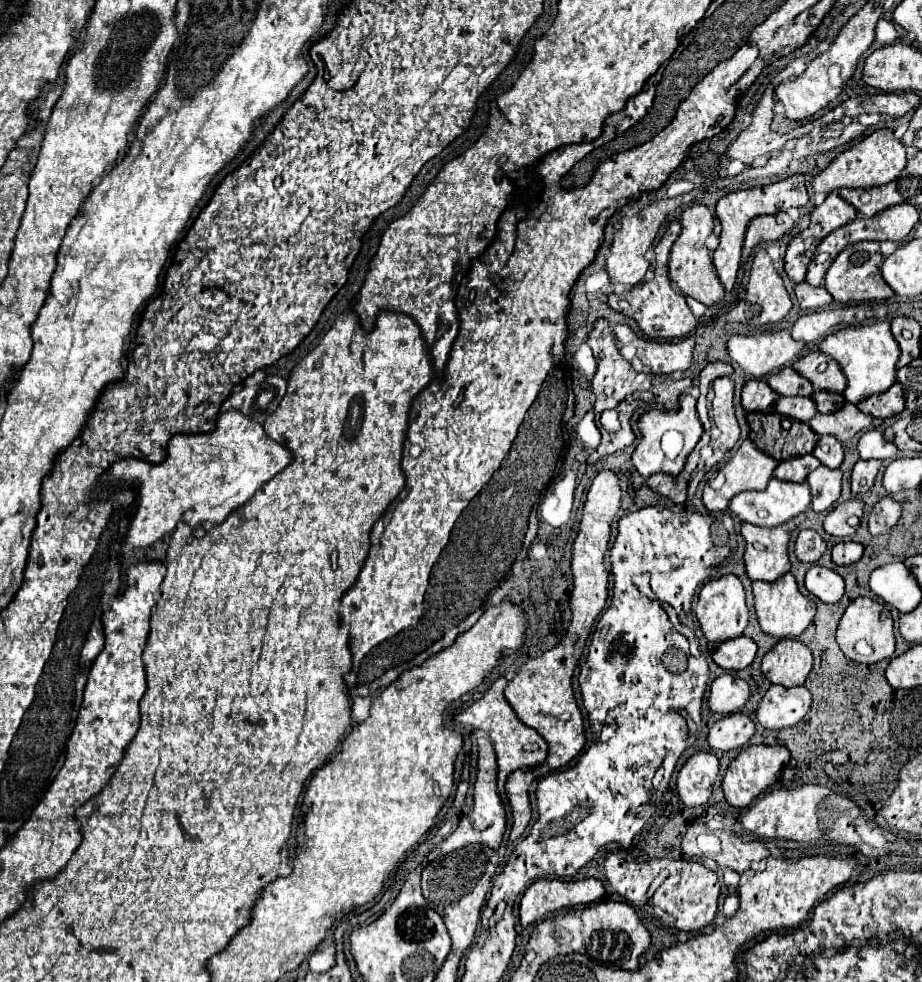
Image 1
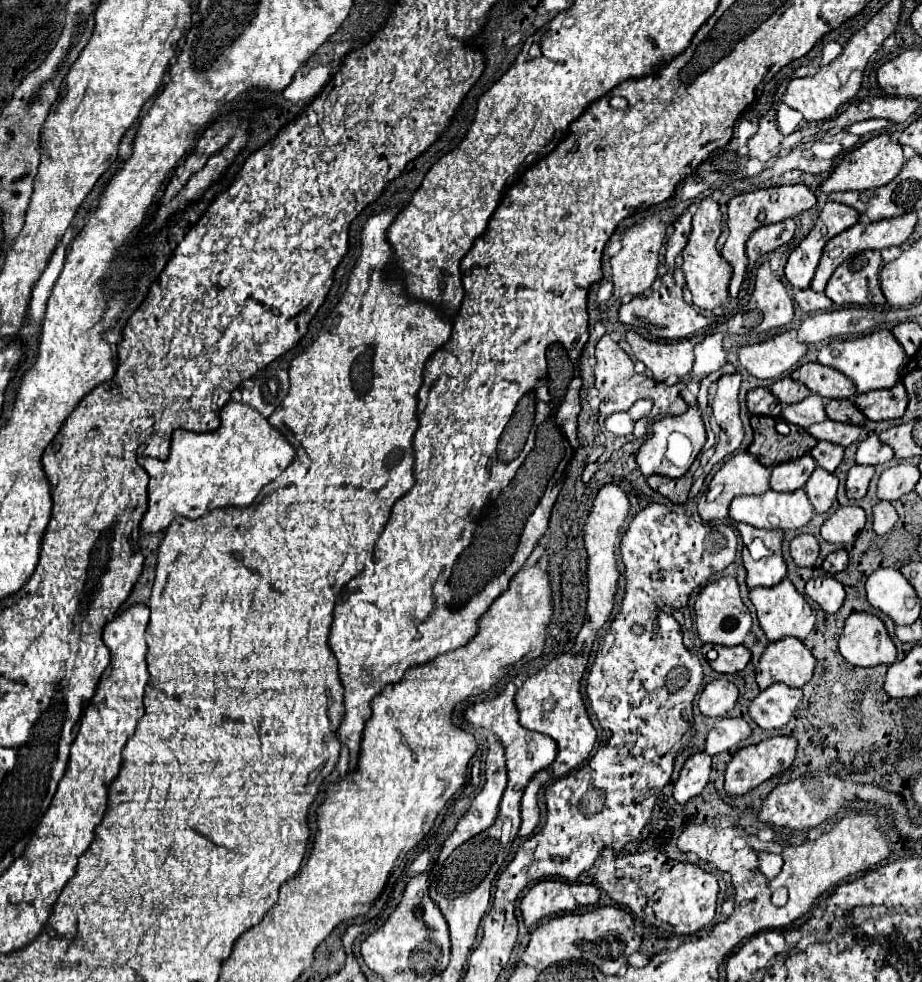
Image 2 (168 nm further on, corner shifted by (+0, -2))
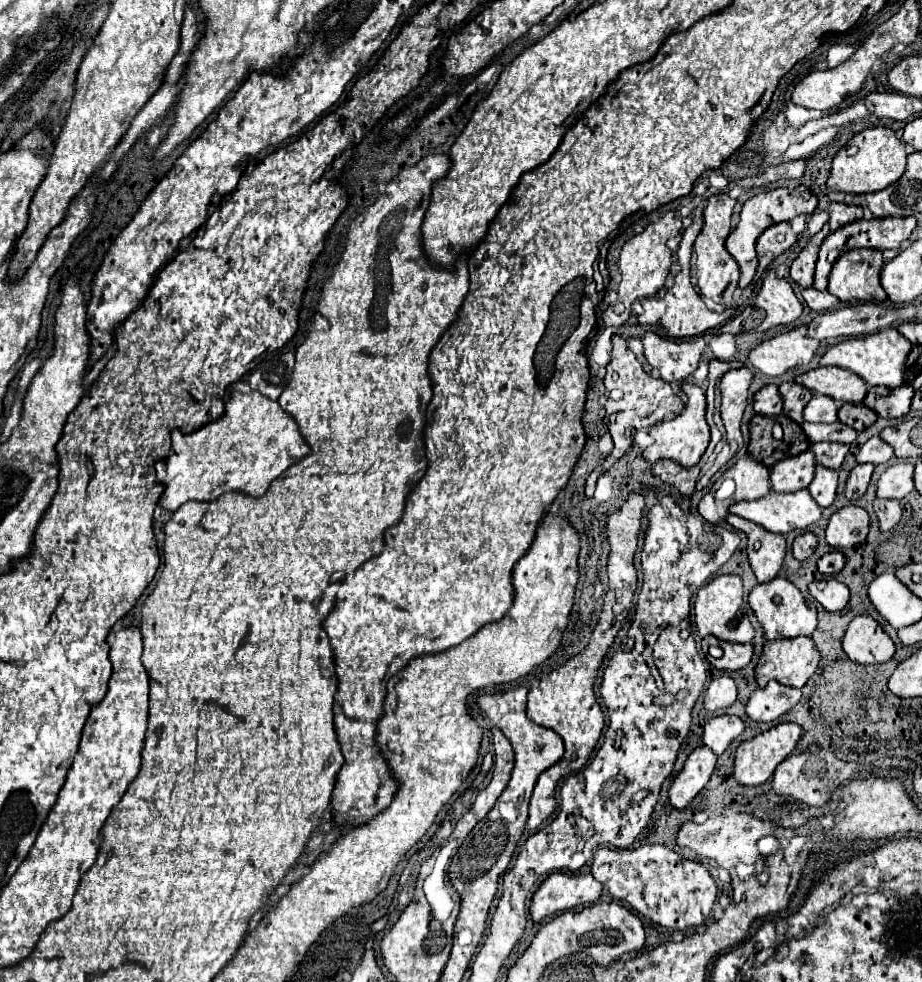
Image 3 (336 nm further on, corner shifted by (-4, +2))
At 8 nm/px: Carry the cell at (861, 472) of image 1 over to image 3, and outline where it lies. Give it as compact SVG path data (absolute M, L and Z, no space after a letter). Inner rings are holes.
M857 464L851 470L849 480L847 480L847 488L845 488L847 500L857 500L865 494L869 480L871 480L871 474L873 474L873 468L875 468L873 464Z

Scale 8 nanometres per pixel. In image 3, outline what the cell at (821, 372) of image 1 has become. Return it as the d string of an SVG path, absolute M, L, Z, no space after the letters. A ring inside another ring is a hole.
M835 366L813 368L797 376L795 382L809 388L811 392L825 394L841 402L863 402L867 394L867 384L857 374Z

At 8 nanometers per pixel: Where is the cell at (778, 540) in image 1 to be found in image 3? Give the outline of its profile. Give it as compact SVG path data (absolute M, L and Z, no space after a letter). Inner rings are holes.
M727 514L727 522L737 528L743 530L747 534L749 546L747 546L747 554L749 554L749 564L757 576L757 582L767 582L773 580L783 564L785 558L785 538L781 534L769 532L759 524L753 524L745 518L739 518L735 514ZM761 542L759 552L753 552L753 544Z

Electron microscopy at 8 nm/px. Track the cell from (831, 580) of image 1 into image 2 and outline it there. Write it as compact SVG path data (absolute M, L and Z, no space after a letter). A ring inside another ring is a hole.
M819 576L811 578L805 586L807 596L813 598L827 614L835 614L843 600L845 600L845 590L843 584L837 582L833 576Z

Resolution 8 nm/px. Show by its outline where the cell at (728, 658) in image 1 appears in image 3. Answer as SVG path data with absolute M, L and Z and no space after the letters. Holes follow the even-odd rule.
M713 636L703 638L701 648L703 648L705 658L707 658L707 660L711 662L711 666L713 666L713 668L717 668L717 670L741 670L741 668L745 668L745 666L749 664L749 660L751 660L751 656L753 656L753 644L721 642L721 640L713 638ZM711 644L719 646L719 648L725 652L725 654L723 654L723 658L719 658L719 660L717 660L717 658L711 658L711 656L707 654L707 648L709 648Z

